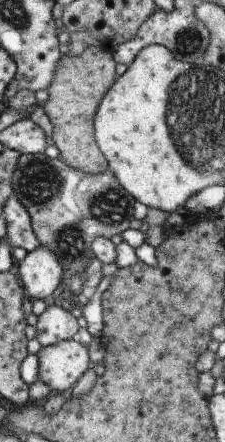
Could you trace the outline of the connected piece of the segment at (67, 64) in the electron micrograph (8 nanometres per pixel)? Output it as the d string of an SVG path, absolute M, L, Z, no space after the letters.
M88 46L77 56L61 54L47 87L48 97L42 105L43 112L52 124L49 142L56 146L59 158L66 165L89 174L102 173L108 169L93 136L93 115L101 97L117 76L111 54L98 46Z

